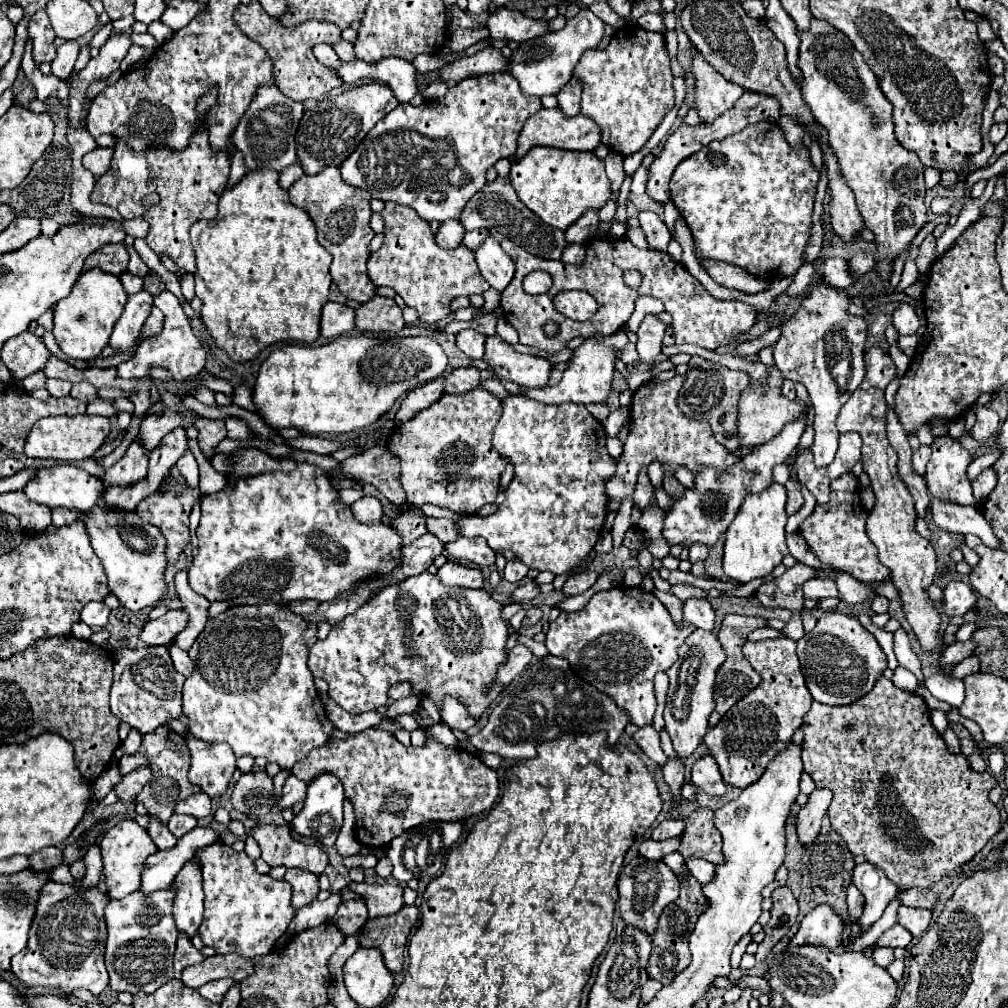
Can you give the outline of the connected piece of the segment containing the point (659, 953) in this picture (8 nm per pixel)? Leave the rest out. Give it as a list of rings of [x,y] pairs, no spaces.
[[[685,868],[681,878],[681,894],[673,904],[669,904],[669,908],[665,908],[665,912],[661,912],[659,926],[653,934],[653,950],[647,964],[649,978],[659,980],[661,984],[671,984],[677,972],[683,972],[689,966],[689,932],[693,932],[695,922],[701,916],[701,912],[705,912],[705,908],[709,908],[709,904],[705,904],[705,894],[701,894],[701,884],[695,880],[689,868]]]

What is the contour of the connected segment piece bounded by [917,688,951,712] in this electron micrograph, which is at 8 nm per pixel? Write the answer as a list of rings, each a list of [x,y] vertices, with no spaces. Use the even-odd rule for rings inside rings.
[[[923,688],[923,690],[917,690],[917,694],[919,694],[919,696],[923,696],[923,700],[927,702],[927,706],[929,706],[929,708],[937,708],[937,710],[943,710],[943,712],[947,712],[947,710],[951,708],[947,702],[941,702],[941,700],[933,698],[933,696],[929,694],[929,690],[925,690],[925,688]]]

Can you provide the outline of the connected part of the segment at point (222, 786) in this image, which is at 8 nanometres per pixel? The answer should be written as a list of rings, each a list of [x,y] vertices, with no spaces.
[[[181,714],[179,722],[187,726],[187,746],[191,750],[189,780],[199,784],[209,796],[219,796],[227,790],[235,772],[235,754],[227,744],[207,744],[189,734],[187,716]]]

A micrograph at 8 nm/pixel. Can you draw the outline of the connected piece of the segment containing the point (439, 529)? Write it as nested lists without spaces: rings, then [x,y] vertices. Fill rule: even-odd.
[[[427,516],[427,532],[433,532],[433,536],[437,536],[443,544],[451,542],[451,540],[455,540],[459,536],[453,520],[433,518],[433,516]]]

